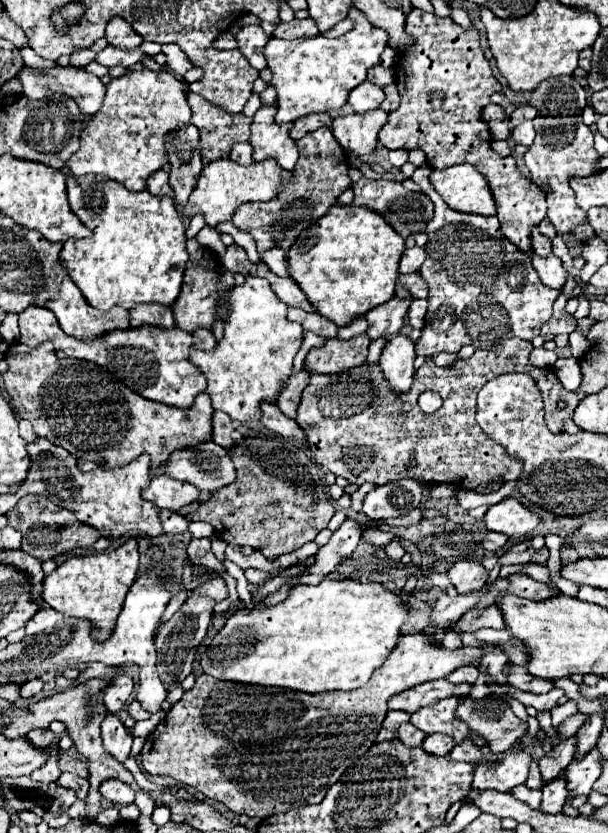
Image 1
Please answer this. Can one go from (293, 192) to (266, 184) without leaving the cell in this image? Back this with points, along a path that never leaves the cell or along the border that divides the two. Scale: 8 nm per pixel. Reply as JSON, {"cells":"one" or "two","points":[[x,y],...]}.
{"cells":"two","points":[[231,220],[233,212],[236,212],[236,209],[242,203],[266,202],[275,199],[276,195],[288,183],[294,180],[293,170]]}

